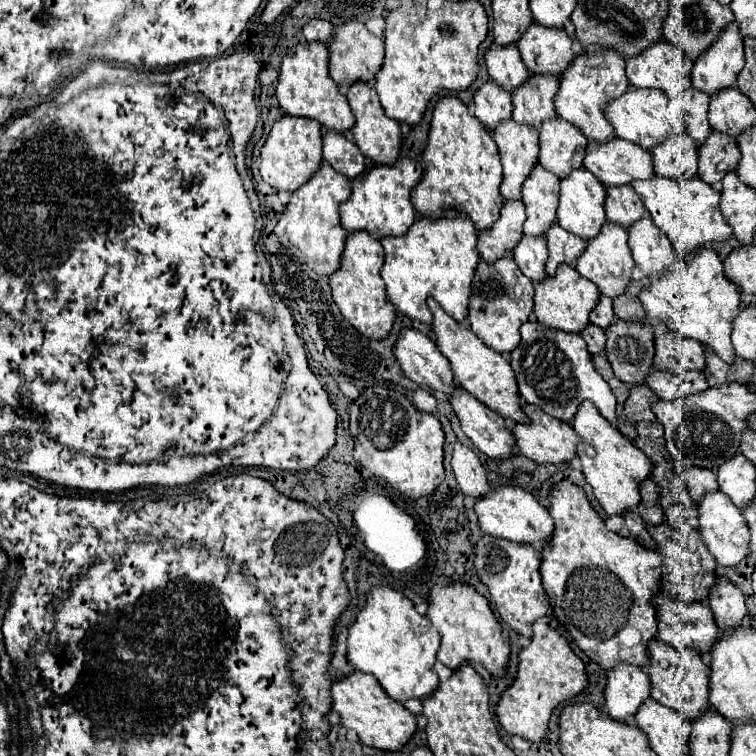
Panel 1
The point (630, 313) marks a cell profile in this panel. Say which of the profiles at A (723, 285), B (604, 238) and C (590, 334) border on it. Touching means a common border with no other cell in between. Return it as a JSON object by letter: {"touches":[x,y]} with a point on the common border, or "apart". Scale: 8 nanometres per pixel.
{"A":{"touches":[641,303]},"B":{"touches":[624,292]},"C":"apart"}

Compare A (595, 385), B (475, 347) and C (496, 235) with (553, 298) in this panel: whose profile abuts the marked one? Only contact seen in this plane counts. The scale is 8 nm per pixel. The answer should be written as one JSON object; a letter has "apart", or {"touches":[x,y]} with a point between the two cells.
{"A":{"touches":[557,329]},"B":"apart","C":"apart"}

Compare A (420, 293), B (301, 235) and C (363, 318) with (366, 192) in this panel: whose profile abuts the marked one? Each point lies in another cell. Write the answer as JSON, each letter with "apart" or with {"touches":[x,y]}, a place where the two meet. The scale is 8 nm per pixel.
{"A":{"touches":[400,235]},"B":{"touches":[339,207]},"C":{"touches":[367,232]}}

